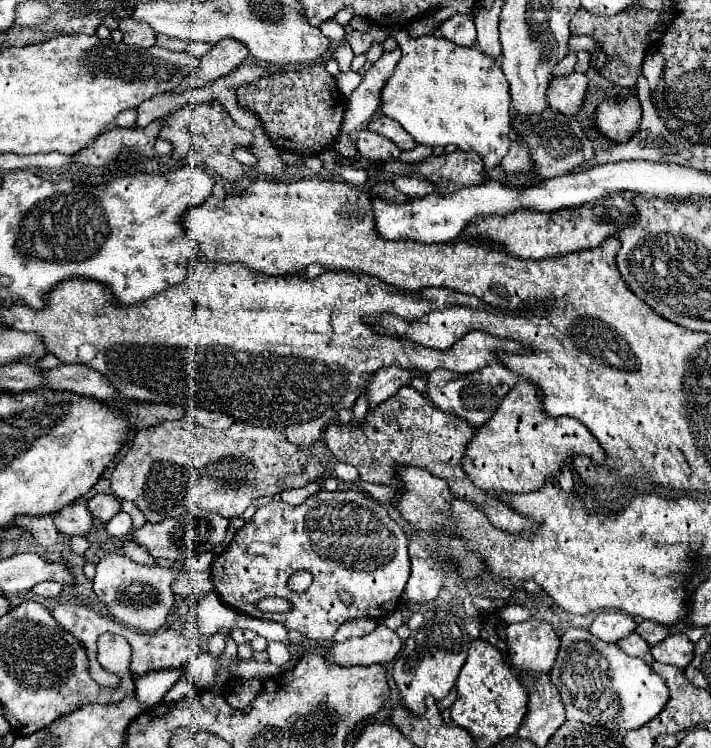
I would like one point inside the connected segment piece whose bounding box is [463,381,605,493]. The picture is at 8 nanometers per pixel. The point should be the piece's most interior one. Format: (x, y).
(520, 446)

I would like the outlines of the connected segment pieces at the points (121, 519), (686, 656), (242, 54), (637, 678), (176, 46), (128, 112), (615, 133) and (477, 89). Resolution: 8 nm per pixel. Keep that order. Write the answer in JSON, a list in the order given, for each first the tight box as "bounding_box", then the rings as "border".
[{"bounding_box":[105,511,131,537],"border":[[[119,511],[119,513],[105,525],[105,529],[107,529],[111,535],[115,535],[115,537],[123,537],[123,535],[129,533],[129,529],[131,529],[131,517],[129,517],[127,513]]]},{"bounding_box":[651,633,693,669],"border":[[[675,633],[675,635],[667,635],[663,641],[653,645],[651,653],[653,653],[653,659],[659,663],[685,669],[693,657],[693,643],[685,633]]]},{"bounding_box":[171,37,249,93],"border":[[[227,37],[227,39],[219,41],[219,45],[213,45],[211,51],[207,51],[201,57],[197,71],[191,77],[185,77],[181,81],[181,85],[171,89],[171,93],[183,93],[193,87],[205,87],[205,85],[229,75],[233,69],[237,69],[245,61],[247,55],[249,55],[249,51],[245,49],[245,45]]]},{"bounding_box":[549,629,669,731],"border":[[[567,629],[559,637],[559,653],[549,671],[557,685],[569,721],[581,721],[597,731],[631,731],[655,718],[665,707],[669,691],[665,681],[641,659],[625,655],[617,643],[603,643],[587,629]]]},{"bounding_box":[157,35,189,51],"border":[[[157,35],[157,47],[169,49],[169,51],[185,51],[189,43],[181,41],[181,39],[173,39],[173,37],[165,37],[165,35]]]},{"bounding_box":[115,109,137,127],"border":[[[125,109],[117,115],[115,119],[115,125],[117,127],[133,127],[135,125],[135,117],[137,117],[137,111],[135,109]]]},{"bounding_box":[595,95,641,143],"border":[[[629,95],[623,101],[605,99],[597,107],[595,115],[599,131],[617,143],[627,141],[637,131],[639,121],[641,121],[641,105],[635,95]]]},{"bounding_box":[381,29,511,169],"border":[[[403,29],[393,31],[403,57],[381,91],[381,109],[421,145],[457,145],[481,155],[485,169],[501,163],[511,131],[509,83],[501,71],[501,59],[485,55],[477,47],[461,47],[443,37],[409,39]]]}]

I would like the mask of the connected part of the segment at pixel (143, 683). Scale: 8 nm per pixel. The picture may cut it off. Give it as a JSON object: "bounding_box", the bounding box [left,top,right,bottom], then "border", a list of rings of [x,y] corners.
{"bounding_box":[135,669,183,707],"border":[[[167,669],[167,671],[153,671],[153,673],[145,673],[141,677],[135,679],[135,693],[141,699],[141,703],[145,703],[147,707],[157,705],[161,701],[161,697],[177,683],[177,679],[181,677],[183,669]]]}

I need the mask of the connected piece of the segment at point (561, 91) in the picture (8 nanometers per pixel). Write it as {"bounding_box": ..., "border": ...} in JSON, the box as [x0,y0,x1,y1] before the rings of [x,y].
{"bounding_box":[547,73,589,115],"border":[[[571,73],[569,77],[553,77],[547,93],[549,105],[563,115],[577,115],[583,107],[589,79],[585,73]]]}

